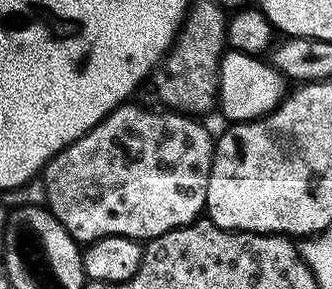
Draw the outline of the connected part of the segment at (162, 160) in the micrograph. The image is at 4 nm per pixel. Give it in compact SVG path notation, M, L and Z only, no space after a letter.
M124 103L114 109L84 137L78 137L55 154L41 170L46 208L74 241L90 243L106 237L150 239L200 220L206 210L211 160L215 154L213 133L211 137L210 131L199 122L202 120L186 113L154 113L131 104Z

